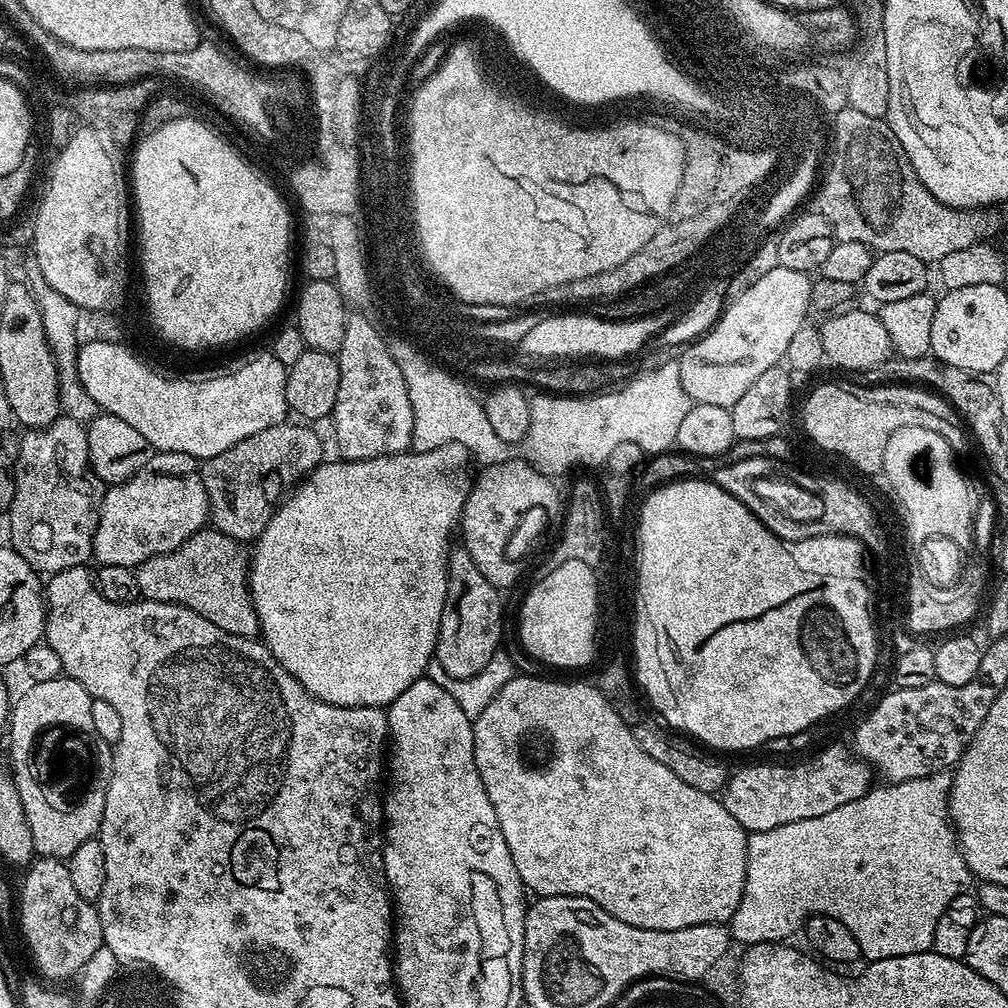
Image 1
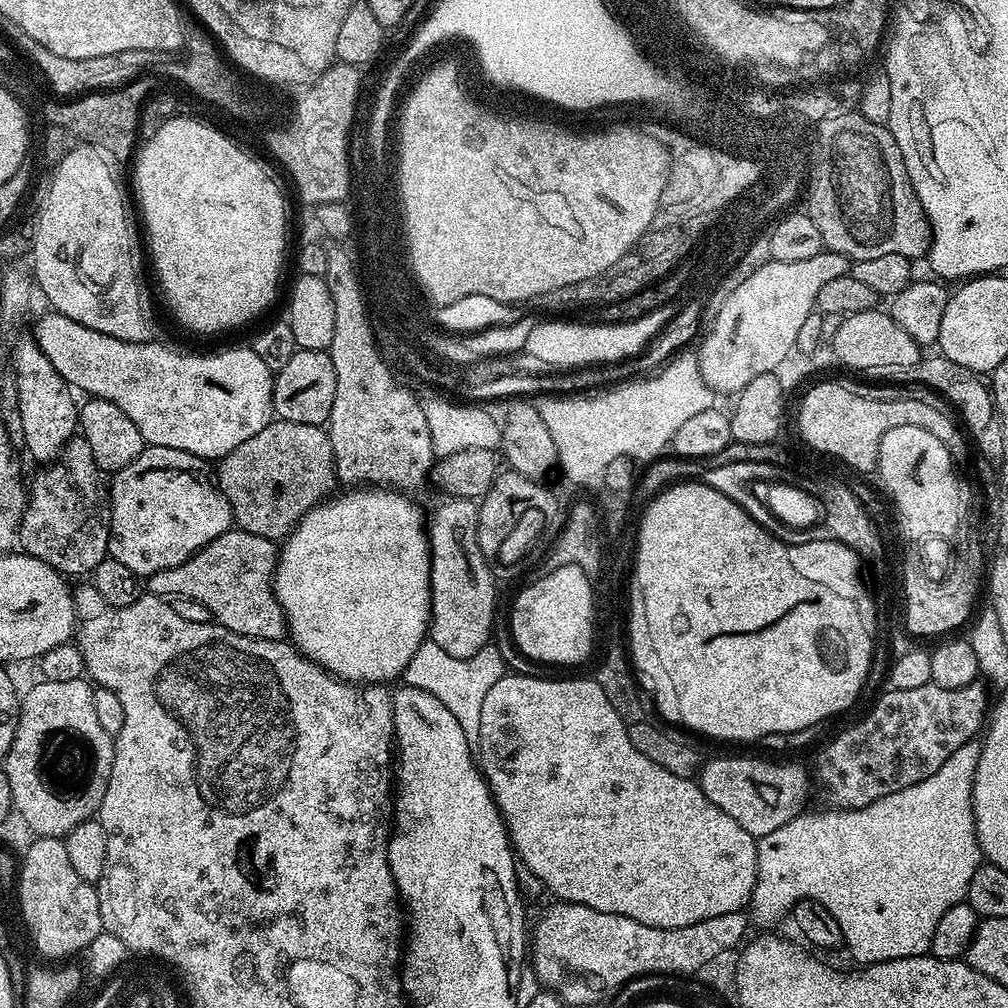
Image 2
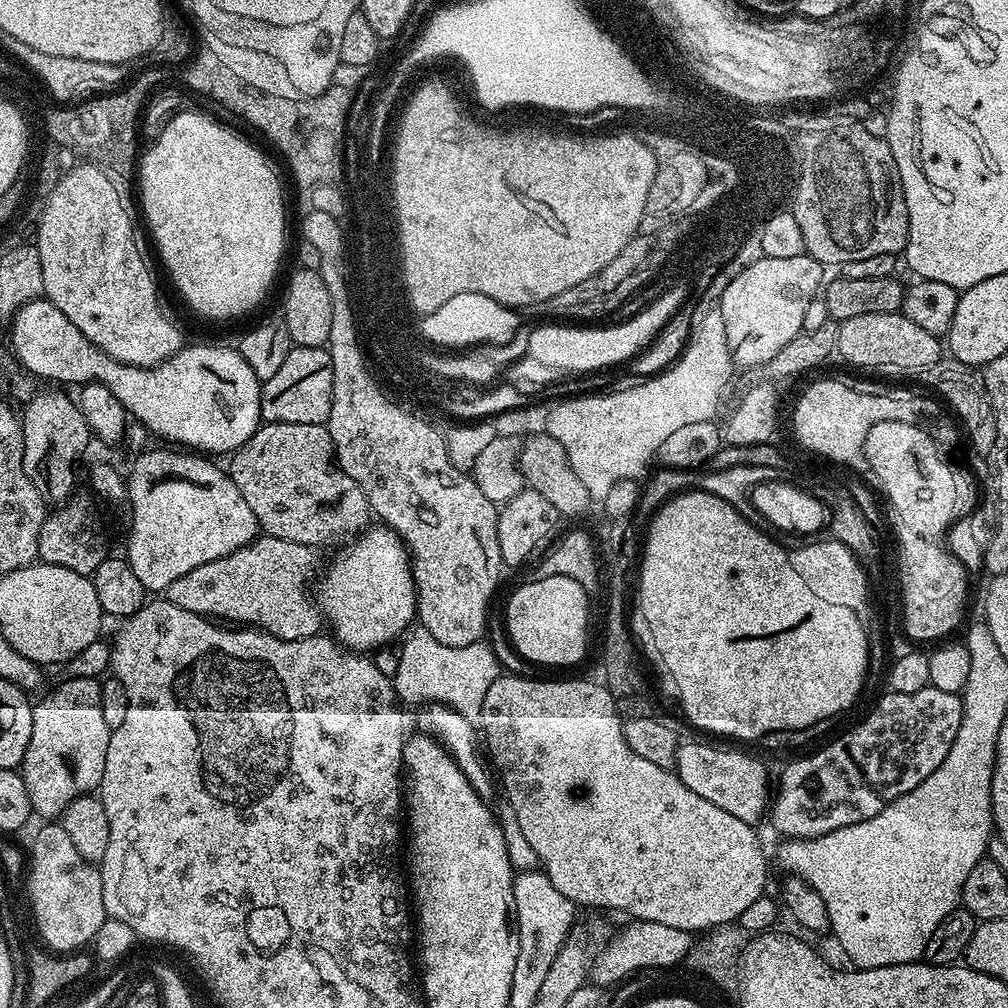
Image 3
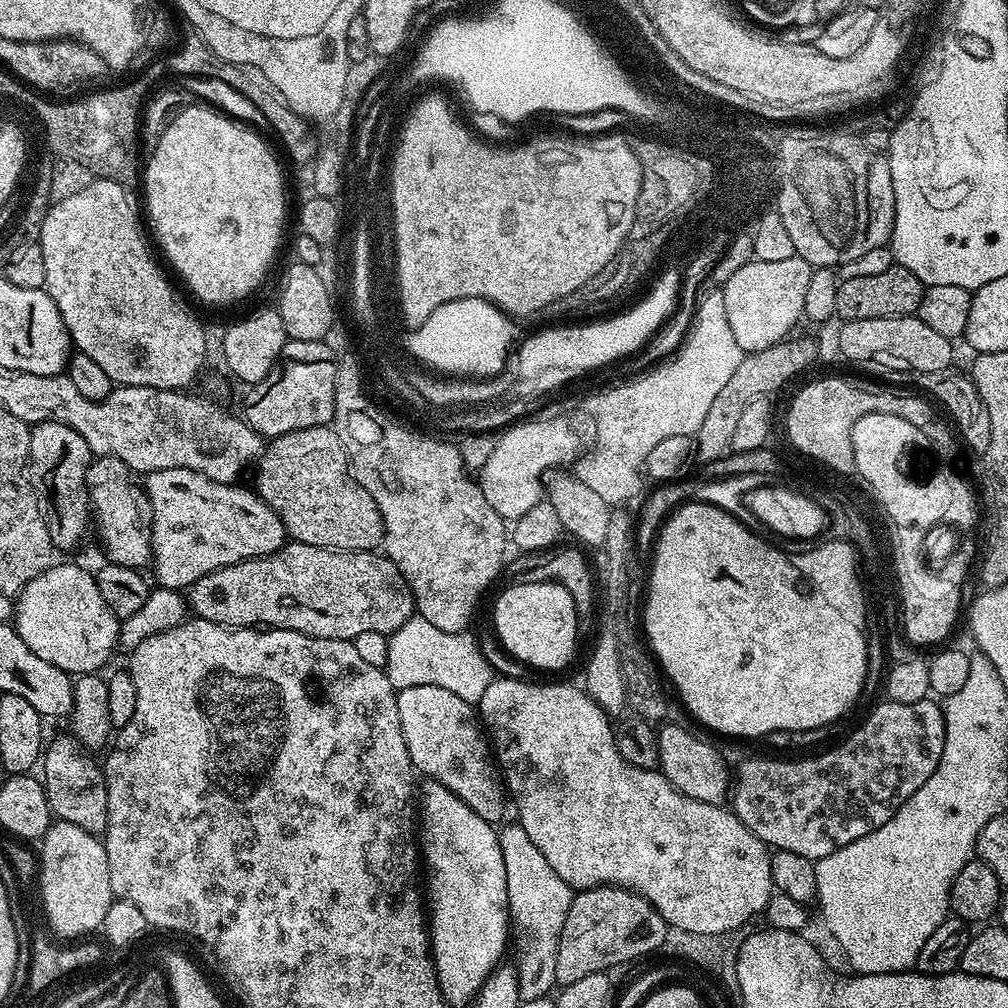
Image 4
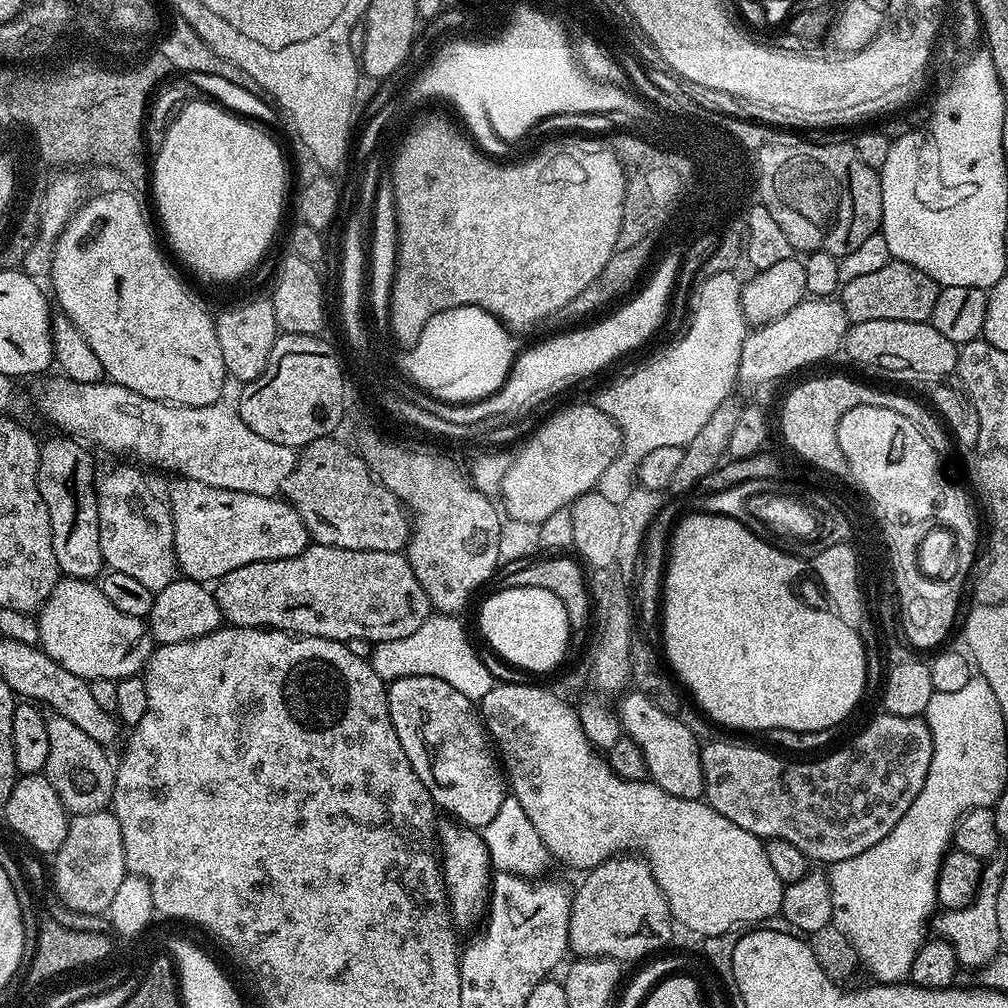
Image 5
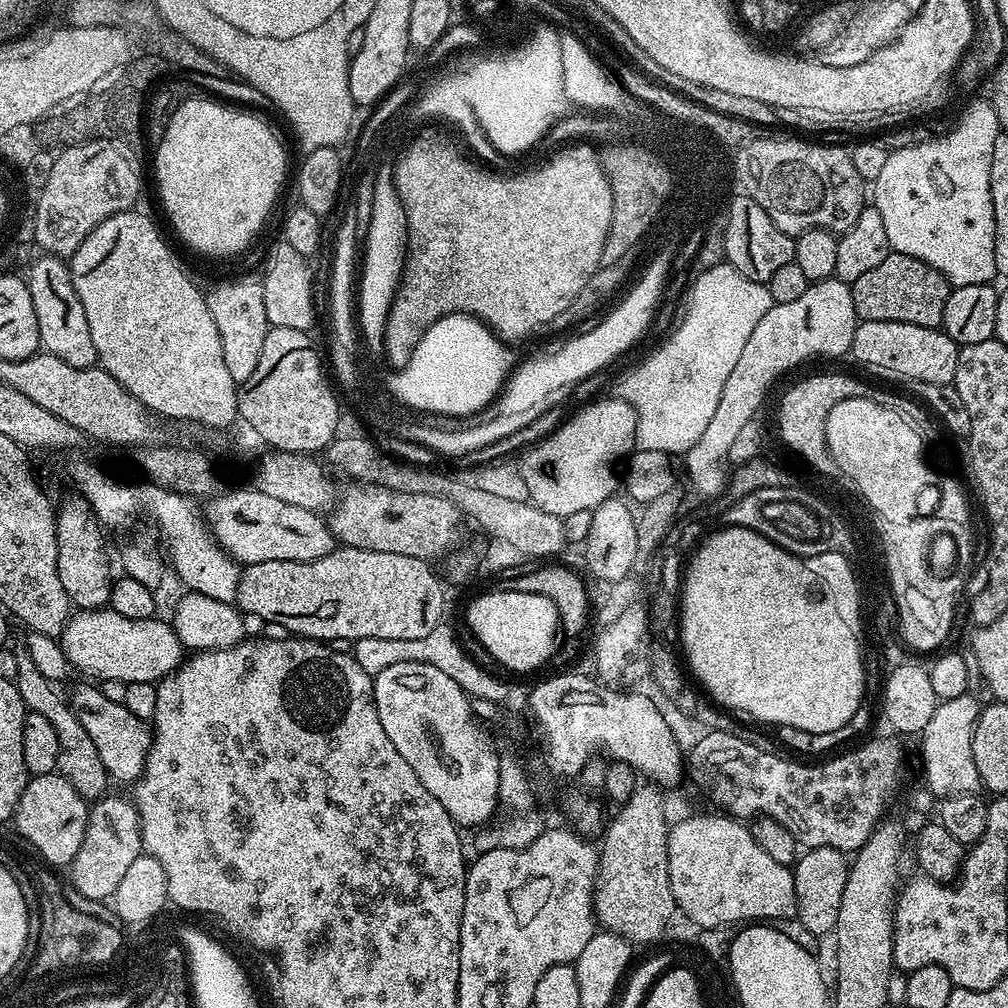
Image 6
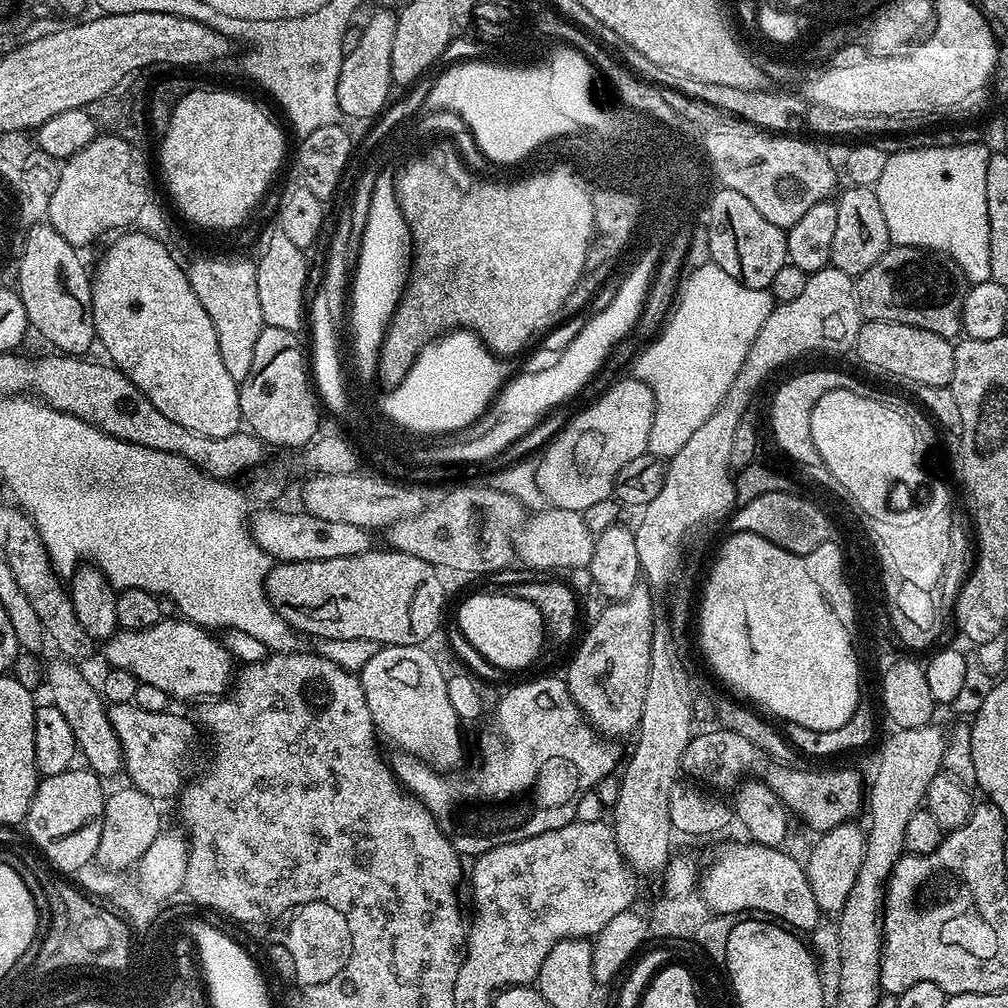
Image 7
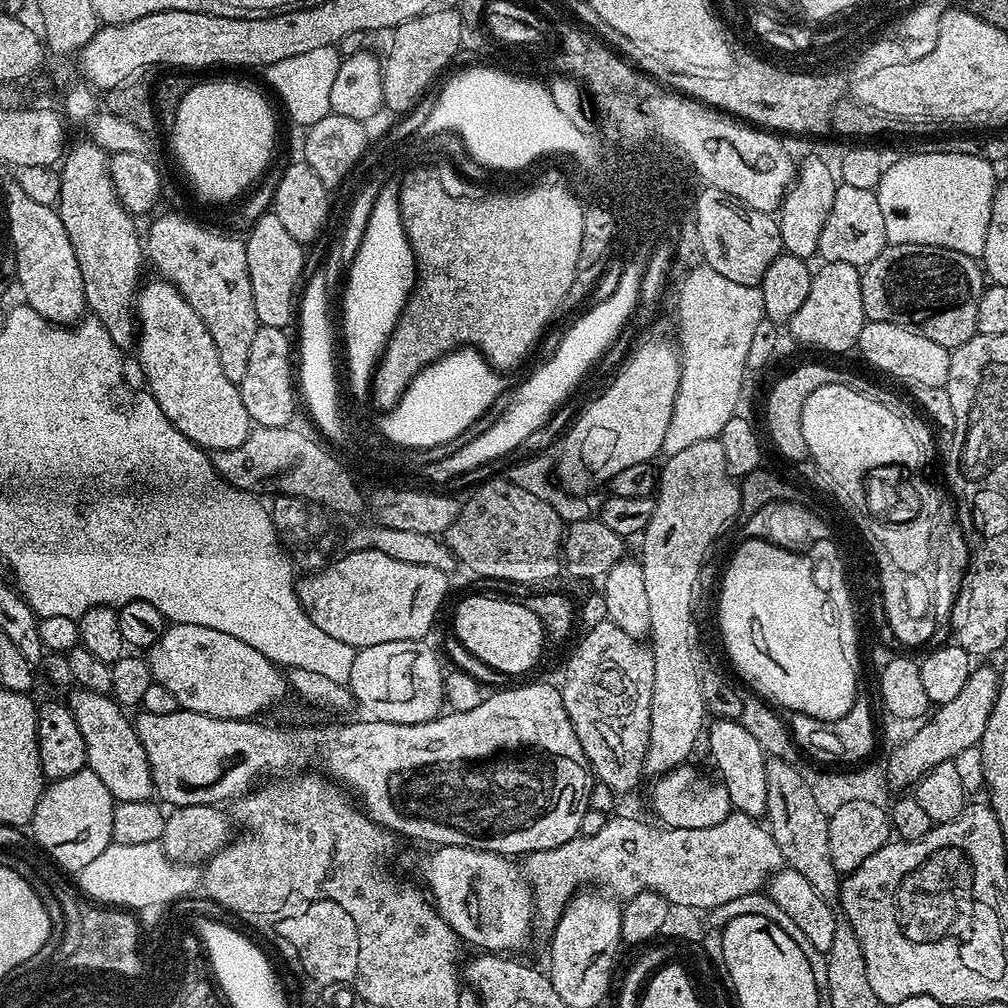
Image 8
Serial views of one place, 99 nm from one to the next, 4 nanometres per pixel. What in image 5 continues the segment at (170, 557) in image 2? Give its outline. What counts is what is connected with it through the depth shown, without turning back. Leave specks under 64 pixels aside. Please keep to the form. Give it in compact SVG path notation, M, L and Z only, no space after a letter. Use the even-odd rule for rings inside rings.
M180 478L172 488L172 497L166 503L173 518L173 552L176 567L189 580L215 582L238 566L250 566L250 562L294 558L302 554L310 543L310 537L298 510L287 499L276 496L259 496L252 493L236 493L204 485L200 481Z

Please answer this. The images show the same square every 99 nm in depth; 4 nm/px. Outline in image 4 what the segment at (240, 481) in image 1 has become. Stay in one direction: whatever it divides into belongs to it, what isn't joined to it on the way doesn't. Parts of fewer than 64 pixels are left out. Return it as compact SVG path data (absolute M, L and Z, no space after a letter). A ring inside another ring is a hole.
M327 424L322 426L310 426L306 430L294 430L290 434L282 434L281 436L271 437L267 441L266 447L260 453L260 457L254 464L256 470L256 484L254 483L254 491L256 495L261 496L265 502L272 507L274 514L278 514L278 518L282 520L282 526L285 533L297 544L309 544L310 546L322 546L323 548L336 548L339 552L370 552L379 549L384 543L384 522L382 514L378 510L378 506L374 502L374 498L370 498L370 494L360 485L348 467L348 455L342 446L342 442L338 442L338 434Z

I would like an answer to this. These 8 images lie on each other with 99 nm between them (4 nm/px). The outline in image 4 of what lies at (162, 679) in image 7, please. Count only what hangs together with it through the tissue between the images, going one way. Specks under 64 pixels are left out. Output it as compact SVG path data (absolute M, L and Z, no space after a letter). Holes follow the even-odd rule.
M53 563L51 568L34 578L34 582L27 584L14 601L14 627L22 642L26 642L26 646L30 646L30 650L34 650L38 658L58 666L58 670L73 677L99 673L100 667L111 658L112 648L114 650L118 645L121 621L114 614L114 610L106 606L106 601L98 591L95 575L76 564Z

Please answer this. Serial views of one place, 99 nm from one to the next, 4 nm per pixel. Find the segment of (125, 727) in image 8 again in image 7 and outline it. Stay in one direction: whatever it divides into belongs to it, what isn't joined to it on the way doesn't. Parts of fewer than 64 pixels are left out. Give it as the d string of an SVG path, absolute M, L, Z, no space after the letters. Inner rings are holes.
M56 658L45 669L46 688L50 690L50 702L61 710L69 723L77 742L81 757L86 758L85 765L101 778L120 772L124 766L124 756L120 752L116 731L110 726L106 702L99 689L86 678L77 663L66 658Z

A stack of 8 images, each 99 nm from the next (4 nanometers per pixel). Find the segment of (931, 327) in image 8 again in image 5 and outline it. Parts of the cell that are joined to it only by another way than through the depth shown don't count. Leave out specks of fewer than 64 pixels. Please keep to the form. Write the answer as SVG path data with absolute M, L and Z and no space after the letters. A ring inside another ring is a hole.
M889 259L886 266L873 270L871 274L843 281L838 293L842 310L846 310L849 325L858 322L918 322L931 321L934 302L938 302L940 285L922 274L914 266L901 260Z

